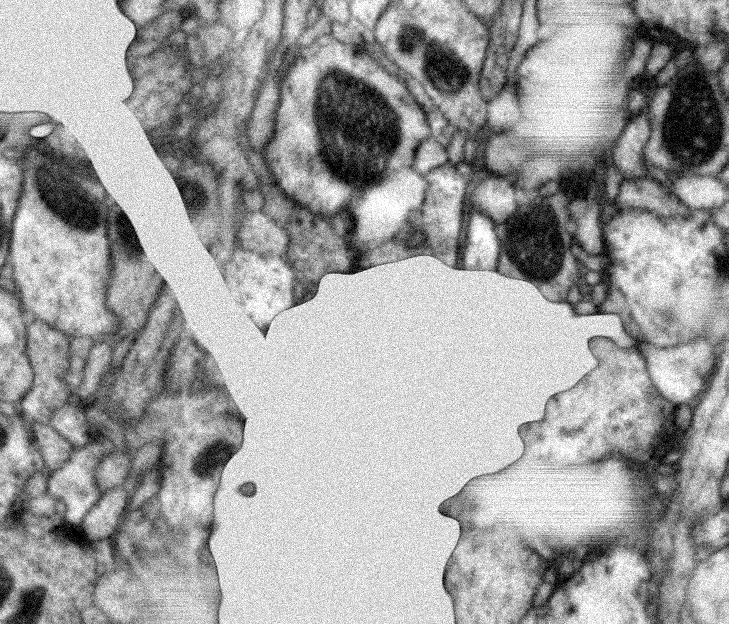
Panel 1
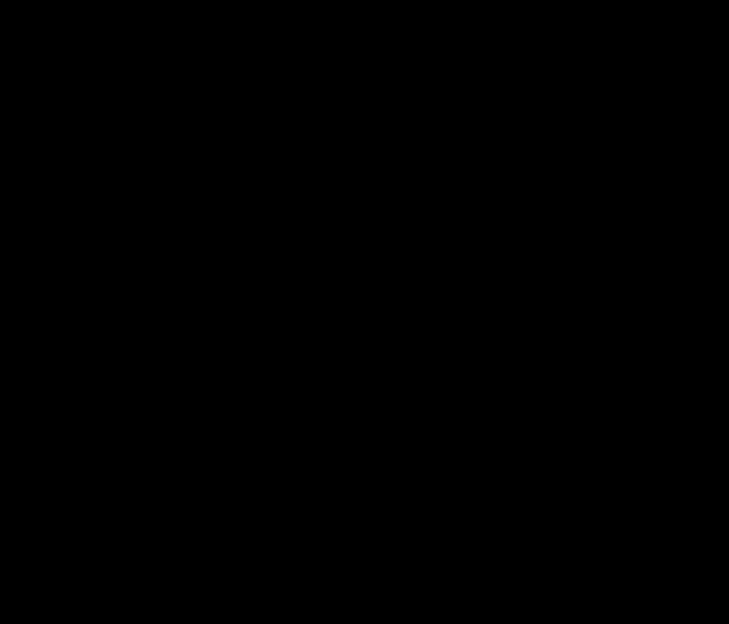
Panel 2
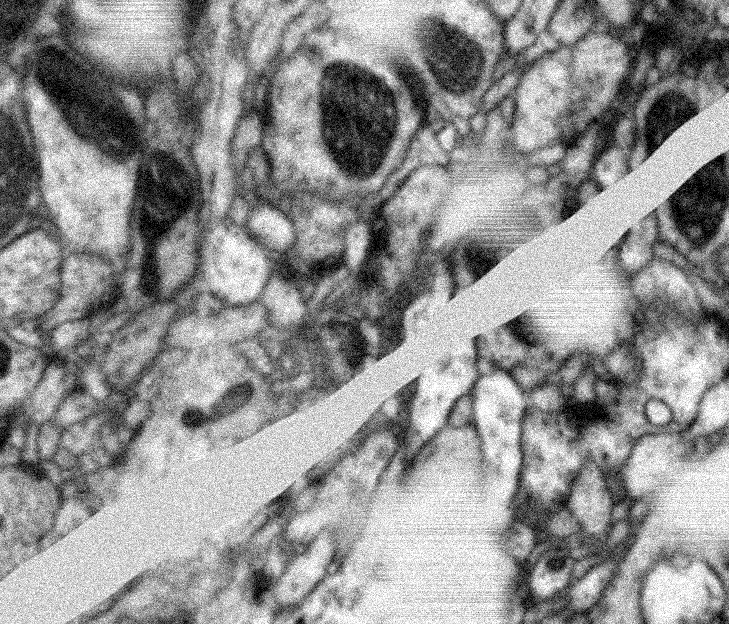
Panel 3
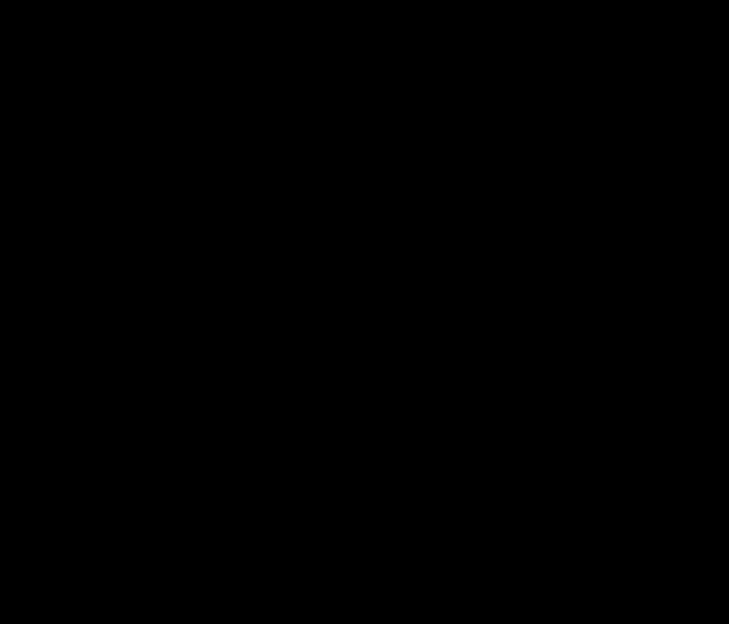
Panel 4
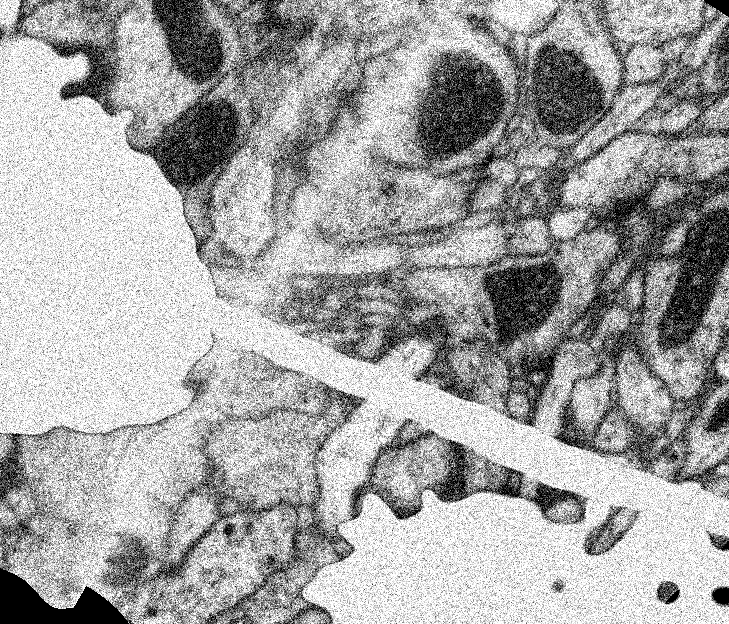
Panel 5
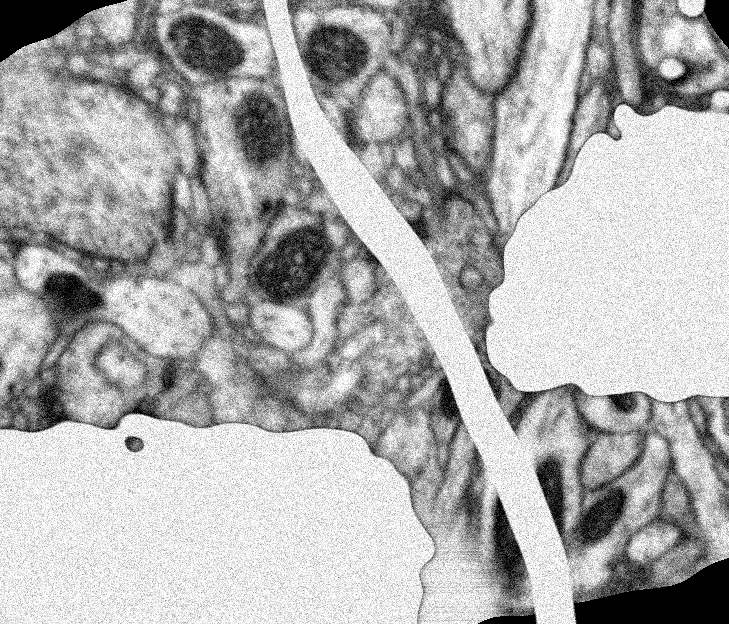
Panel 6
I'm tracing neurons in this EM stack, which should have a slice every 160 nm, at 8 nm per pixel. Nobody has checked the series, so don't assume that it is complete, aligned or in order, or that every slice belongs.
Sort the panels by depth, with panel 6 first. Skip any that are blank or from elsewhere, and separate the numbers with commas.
6, 5, 3, 1

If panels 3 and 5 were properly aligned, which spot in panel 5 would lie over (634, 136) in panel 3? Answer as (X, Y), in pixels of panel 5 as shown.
(683, 236)

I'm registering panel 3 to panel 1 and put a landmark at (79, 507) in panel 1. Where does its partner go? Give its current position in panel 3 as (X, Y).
(57, 433)

